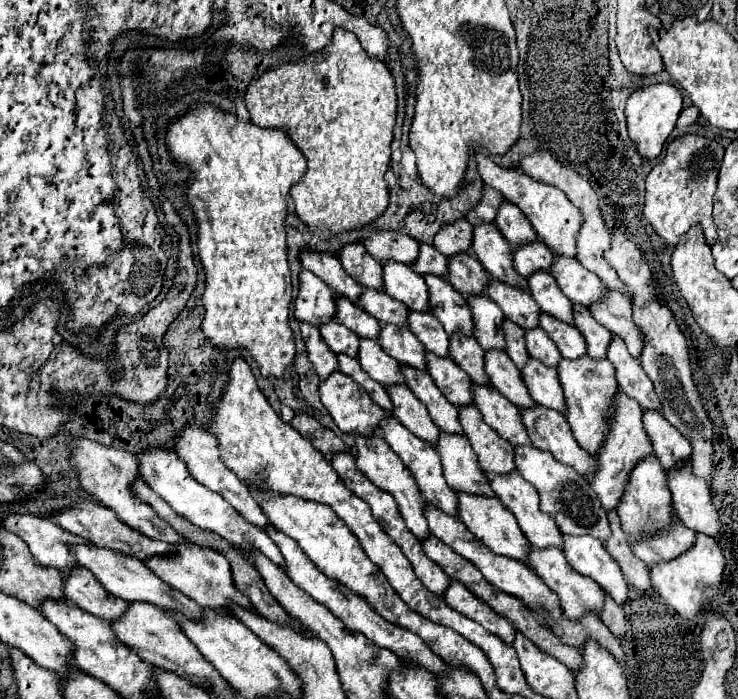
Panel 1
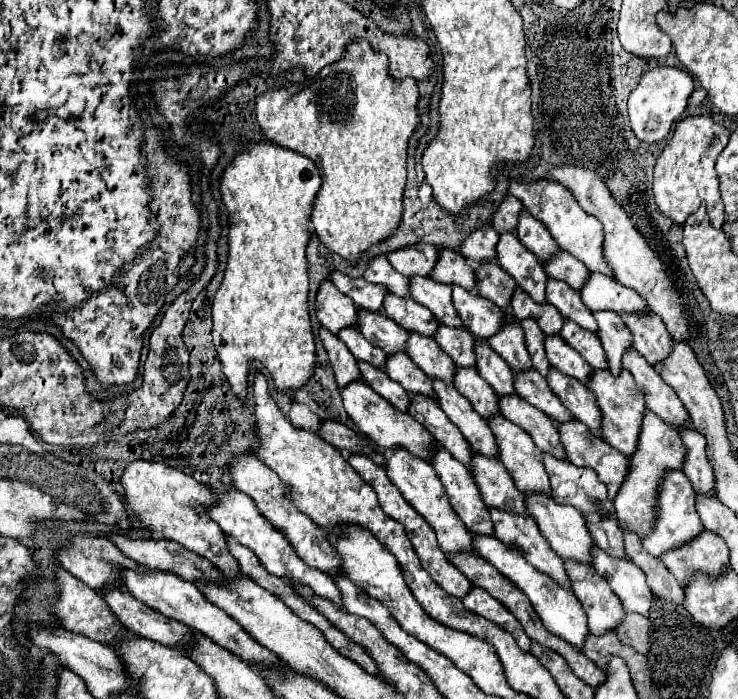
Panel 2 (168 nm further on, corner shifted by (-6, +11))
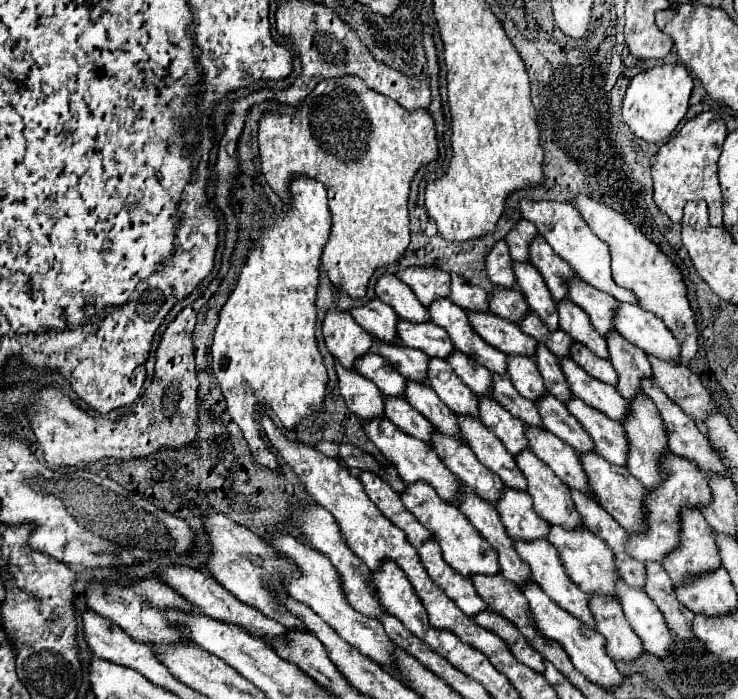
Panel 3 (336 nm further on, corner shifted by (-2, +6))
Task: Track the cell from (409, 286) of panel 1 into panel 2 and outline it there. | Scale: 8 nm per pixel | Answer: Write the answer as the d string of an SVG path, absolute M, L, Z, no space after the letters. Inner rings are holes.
M413 277L411 279L411 299L427 307L439 323L449 327L463 327L451 299L451 287L433 281L431 277Z

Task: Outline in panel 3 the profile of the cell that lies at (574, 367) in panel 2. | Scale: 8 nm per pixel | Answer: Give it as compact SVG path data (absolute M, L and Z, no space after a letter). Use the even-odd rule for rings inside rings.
M569 356L559 358L559 364L567 378L569 390L573 392L575 398L581 398L583 402L601 410L603 414L607 414L613 420L621 420L627 414L629 402L625 402L617 394L615 386L599 382L597 378L589 378L589 374L585 374L585 370L581 370Z

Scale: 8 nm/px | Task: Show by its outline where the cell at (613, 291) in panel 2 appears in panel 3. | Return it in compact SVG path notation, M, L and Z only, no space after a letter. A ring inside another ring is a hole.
M619 302L613 314L615 330L645 350L647 354L659 356L663 360L677 360L679 362L679 348L673 334L667 326L657 318L653 312L645 312L637 304Z

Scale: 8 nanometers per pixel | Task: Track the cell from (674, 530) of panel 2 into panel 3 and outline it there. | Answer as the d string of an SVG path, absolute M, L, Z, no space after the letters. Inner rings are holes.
M683 506L679 512L679 526L681 526L679 528L679 538L681 538L679 546L661 560L663 568L671 576L673 584L679 584L689 574L701 574L701 572L709 572L709 570L715 570L717 566L721 566L721 558L719 558L719 552L717 552L717 546L713 540L713 530L697 508Z

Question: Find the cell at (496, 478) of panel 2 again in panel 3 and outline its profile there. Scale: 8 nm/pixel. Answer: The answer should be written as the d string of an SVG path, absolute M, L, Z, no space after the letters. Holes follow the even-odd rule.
M505 486L501 490L501 498L495 502L495 508L509 536L515 536L521 540L533 540L533 538L547 536L549 522L541 520L533 512L533 500L529 498L529 494Z

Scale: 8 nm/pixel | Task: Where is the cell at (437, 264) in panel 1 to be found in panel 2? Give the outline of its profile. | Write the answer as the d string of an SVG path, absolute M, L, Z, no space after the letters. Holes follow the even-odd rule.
M439 249L437 269L433 269L433 279L445 285L459 285L467 291L475 289L475 269L467 265L465 257L453 253L451 249Z

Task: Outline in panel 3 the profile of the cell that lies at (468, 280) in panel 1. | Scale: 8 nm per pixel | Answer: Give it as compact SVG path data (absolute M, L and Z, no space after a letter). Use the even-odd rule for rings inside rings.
M495 288L491 298L489 298L489 312L509 320L509 322L519 322L525 312L529 310L523 294L515 288Z

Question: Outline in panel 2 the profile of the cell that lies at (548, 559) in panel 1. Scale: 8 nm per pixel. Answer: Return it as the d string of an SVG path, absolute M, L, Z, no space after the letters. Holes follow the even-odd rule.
M565 561L565 569L571 579L573 593L589 617L589 631L593 635L615 631L625 619L625 609L609 583L593 567L577 565L575 561Z

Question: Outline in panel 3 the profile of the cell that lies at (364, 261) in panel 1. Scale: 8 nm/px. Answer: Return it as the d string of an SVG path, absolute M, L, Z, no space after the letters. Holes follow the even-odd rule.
M383 274L381 278L377 278L375 294L385 304L389 304L397 312L399 318L405 318L409 322L425 322L425 320L429 320L427 308L421 306L421 302L417 302L417 298L413 298L413 292L409 290L409 286L405 286L393 274Z

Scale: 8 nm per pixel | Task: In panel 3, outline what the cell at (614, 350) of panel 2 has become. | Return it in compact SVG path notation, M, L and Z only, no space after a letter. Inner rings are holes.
M617 330L609 334L607 348L609 348L609 362L613 364L619 376L619 382L615 388L625 400L631 400L641 390L639 380L645 376L651 376L651 366L645 358L645 352L629 344L625 338L621 338Z

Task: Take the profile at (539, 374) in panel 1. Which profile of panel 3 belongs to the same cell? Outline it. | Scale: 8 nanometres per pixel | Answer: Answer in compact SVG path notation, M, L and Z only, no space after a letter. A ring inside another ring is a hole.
M569 398L565 406L571 410L571 414L579 420L579 424L585 428L585 432L591 436L597 454L601 454L605 460L625 466L627 460L627 438L623 426L619 426L617 420L611 420L609 416L601 414L599 410L587 406L579 398Z

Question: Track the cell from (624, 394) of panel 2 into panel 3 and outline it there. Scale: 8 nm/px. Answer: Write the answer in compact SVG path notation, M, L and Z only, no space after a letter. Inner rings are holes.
M641 392L633 402L629 402L629 414L623 418L623 428L629 438L629 460L627 460L627 470L641 480L647 488L655 488L657 482L663 480L661 470L659 470L659 454L667 448L667 436L665 436L665 426L661 422L659 410L653 406L653 402Z

